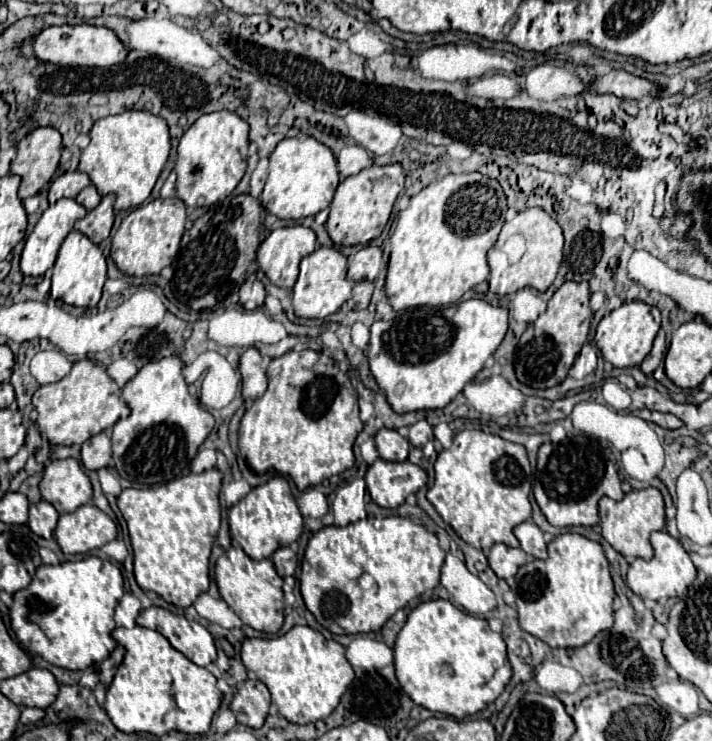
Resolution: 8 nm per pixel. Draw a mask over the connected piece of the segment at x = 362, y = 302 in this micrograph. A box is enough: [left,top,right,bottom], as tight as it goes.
[352,280,373,310]

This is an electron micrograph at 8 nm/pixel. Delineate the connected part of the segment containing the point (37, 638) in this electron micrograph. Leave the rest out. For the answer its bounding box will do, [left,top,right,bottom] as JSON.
[9,556,123,670]

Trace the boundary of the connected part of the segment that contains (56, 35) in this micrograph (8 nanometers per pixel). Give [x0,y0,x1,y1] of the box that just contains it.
[21,24,127,66]

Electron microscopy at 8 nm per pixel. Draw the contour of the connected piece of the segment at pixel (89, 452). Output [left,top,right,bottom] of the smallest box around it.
[81,432,111,470]

